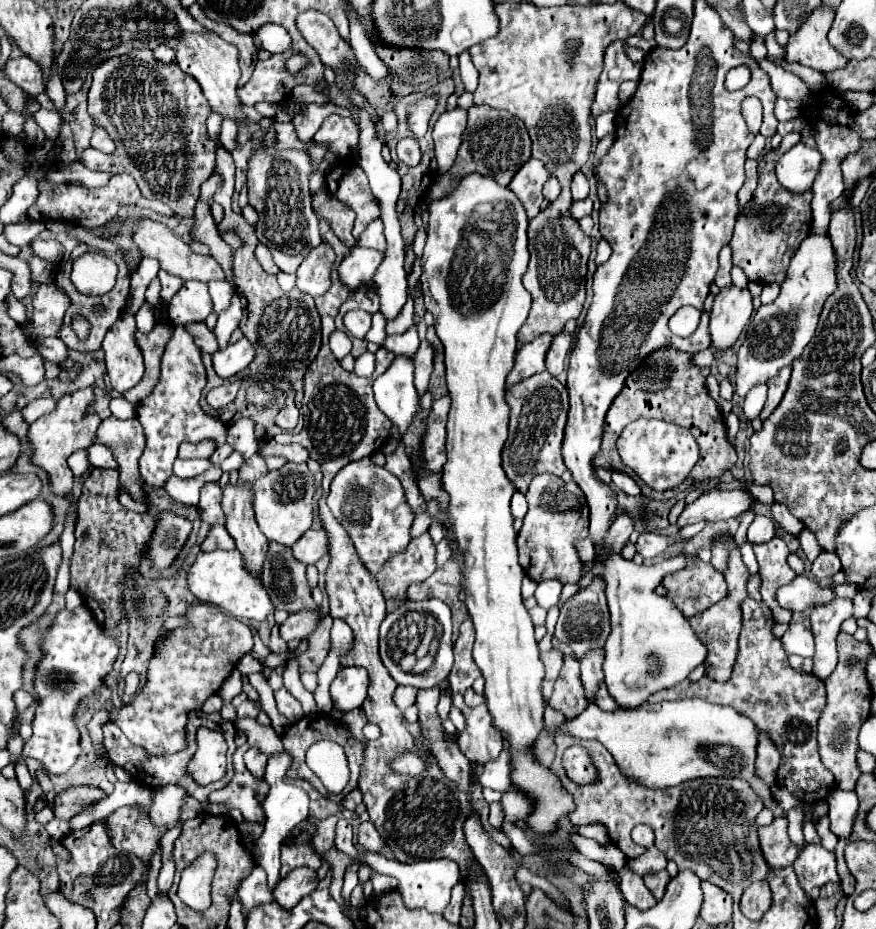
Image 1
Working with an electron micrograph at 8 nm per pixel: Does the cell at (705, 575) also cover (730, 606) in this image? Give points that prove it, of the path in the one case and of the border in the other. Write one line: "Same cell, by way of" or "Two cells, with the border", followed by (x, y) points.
Two cells, with the border (688, 619), (700, 612), (704, 612), (704, 610), (717, 604), (728, 595), (726, 579), (723, 573)

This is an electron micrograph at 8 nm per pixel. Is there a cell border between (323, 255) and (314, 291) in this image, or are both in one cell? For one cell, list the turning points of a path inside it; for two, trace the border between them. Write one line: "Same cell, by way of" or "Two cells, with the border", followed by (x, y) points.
Same cell, by way of (317, 273)

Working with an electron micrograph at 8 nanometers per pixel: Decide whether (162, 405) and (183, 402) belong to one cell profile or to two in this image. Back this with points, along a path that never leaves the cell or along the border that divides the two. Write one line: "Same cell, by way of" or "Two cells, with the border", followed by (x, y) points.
Same cell, by way of (172, 403)

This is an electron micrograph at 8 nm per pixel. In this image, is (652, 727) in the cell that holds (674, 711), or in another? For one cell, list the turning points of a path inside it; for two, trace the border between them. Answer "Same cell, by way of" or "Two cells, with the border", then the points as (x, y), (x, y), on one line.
Same cell, by way of (663, 720)

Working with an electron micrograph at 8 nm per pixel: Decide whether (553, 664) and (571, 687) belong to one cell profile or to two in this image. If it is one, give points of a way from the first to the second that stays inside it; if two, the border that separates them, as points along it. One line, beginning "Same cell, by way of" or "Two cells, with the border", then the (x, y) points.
Two cells, with the border (547, 701), (553, 694), (553, 689), (556, 680), (558, 679), (560, 670), (562, 669), (565, 656)

